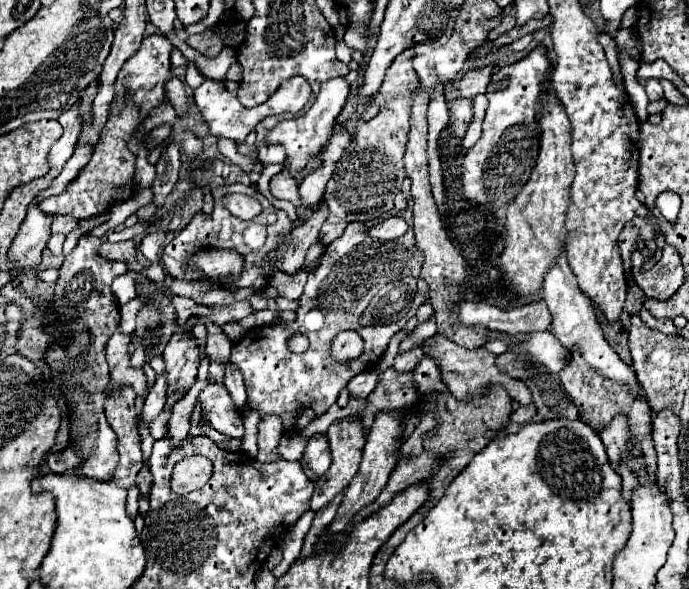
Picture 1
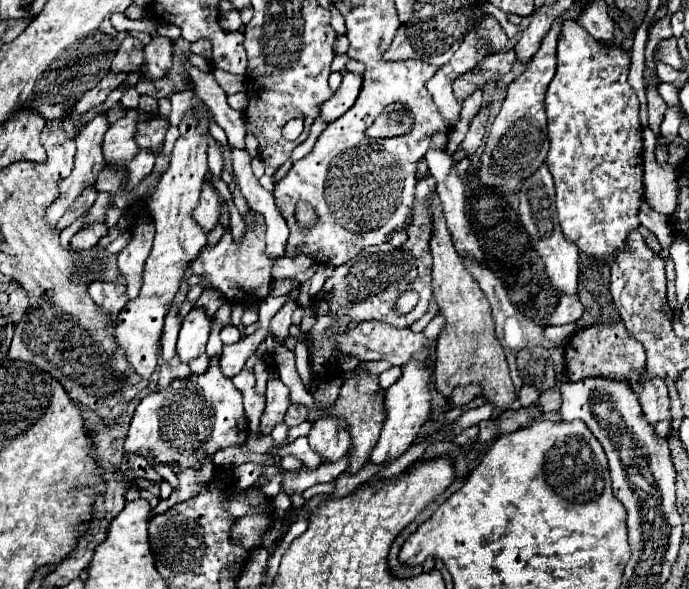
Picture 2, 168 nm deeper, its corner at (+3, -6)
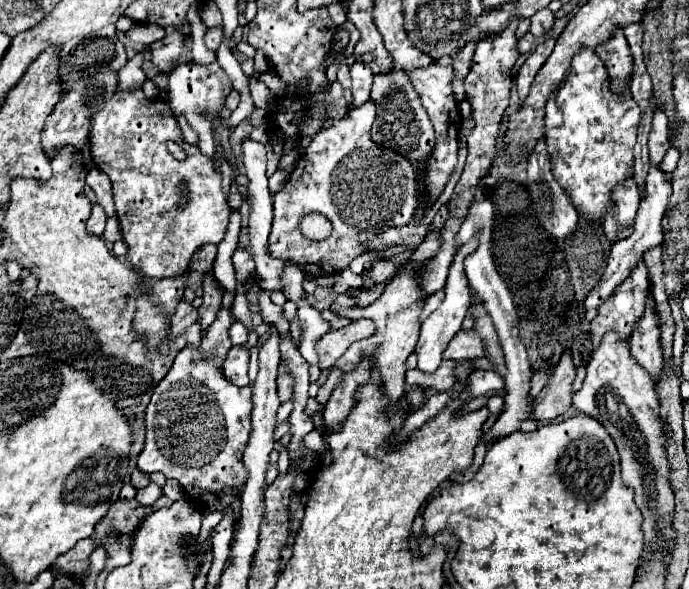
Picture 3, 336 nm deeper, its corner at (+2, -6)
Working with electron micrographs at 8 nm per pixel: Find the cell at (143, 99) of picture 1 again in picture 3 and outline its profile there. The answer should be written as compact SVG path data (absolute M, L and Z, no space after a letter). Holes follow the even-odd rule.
M174 30L174 32L168 32L162 40L156 40L154 44L148 46L152 62L158 66L158 70L162 74L168 76L172 72L172 68L176 66L180 50L182 50L182 40L184 40L182 32Z

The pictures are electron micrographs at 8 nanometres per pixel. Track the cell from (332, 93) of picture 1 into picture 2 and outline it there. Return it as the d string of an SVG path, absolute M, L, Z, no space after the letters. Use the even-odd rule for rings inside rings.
M347 72L343 76L341 88L321 106L321 116L325 122L333 122L333 120L341 118L355 104L357 96L359 96L359 88L363 84L361 78L363 78L361 74L355 76L353 72Z

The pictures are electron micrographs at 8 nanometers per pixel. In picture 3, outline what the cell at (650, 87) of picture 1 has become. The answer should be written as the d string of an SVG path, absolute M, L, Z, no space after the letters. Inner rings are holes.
M664 108L654 110L648 148L650 148L650 162L652 164L662 162L666 150L670 148L670 142L668 142L668 116L666 116Z

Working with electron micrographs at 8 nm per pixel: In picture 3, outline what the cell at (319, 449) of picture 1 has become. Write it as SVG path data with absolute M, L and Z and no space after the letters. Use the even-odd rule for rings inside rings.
M368 360L360 364L358 370L352 374L344 374L342 384L332 392L326 408L324 408L324 426L326 428L336 428L340 426L350 410L356 406L356 392L360 386L364 386L370 380L370 366Z

